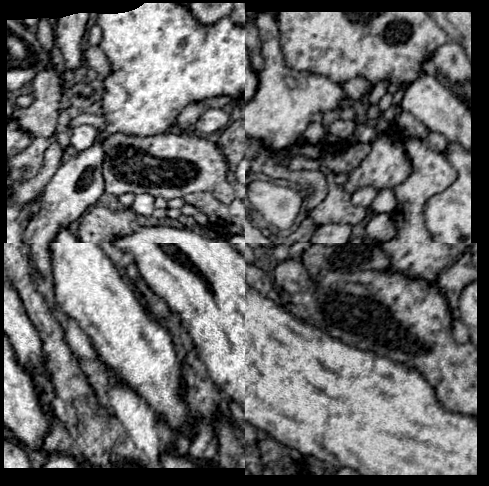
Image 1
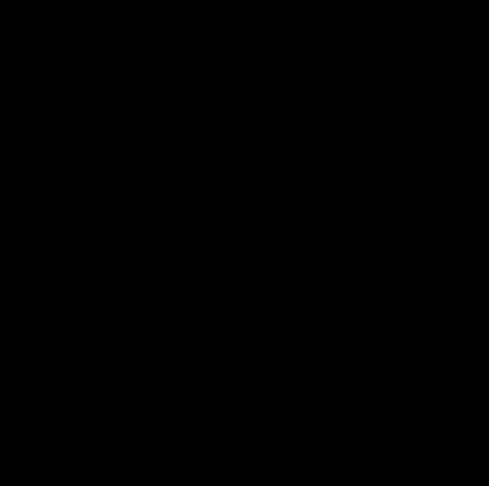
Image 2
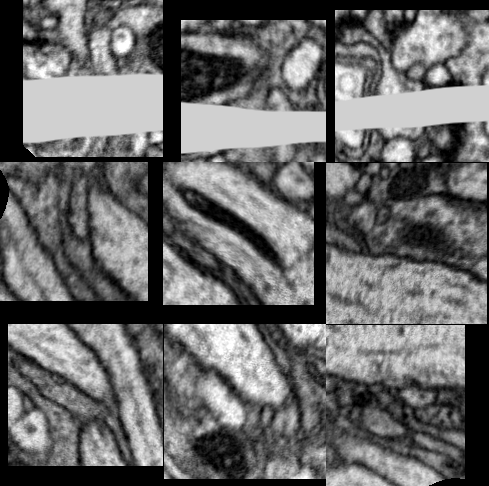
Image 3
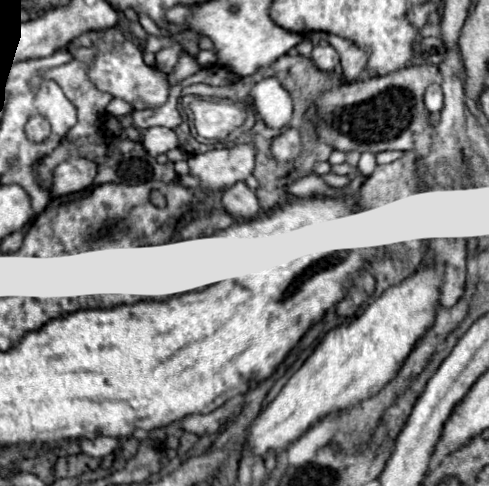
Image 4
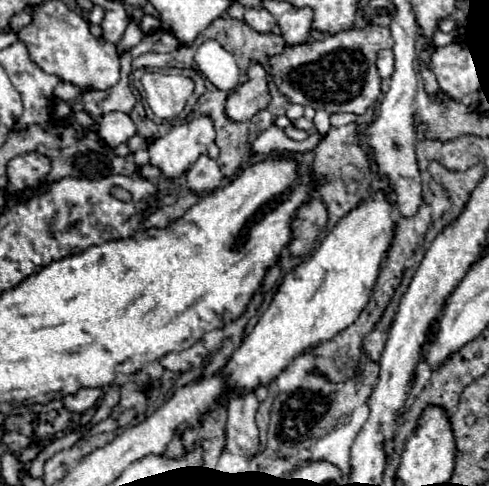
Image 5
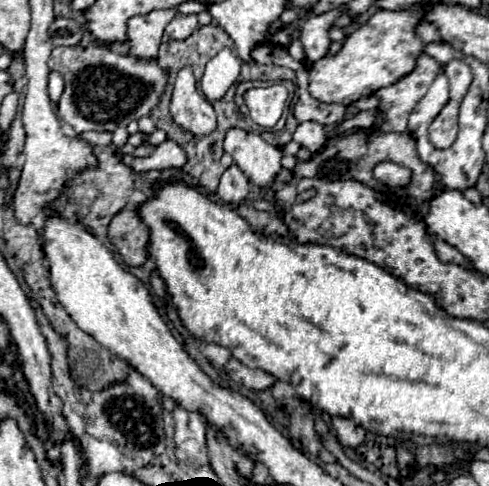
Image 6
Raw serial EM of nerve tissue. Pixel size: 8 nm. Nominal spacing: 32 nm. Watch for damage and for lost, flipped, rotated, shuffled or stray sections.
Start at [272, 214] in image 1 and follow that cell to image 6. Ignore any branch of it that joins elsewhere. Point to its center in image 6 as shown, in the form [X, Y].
[265, 105]

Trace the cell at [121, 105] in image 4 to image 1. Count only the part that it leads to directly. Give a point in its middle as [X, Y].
[383, 203]

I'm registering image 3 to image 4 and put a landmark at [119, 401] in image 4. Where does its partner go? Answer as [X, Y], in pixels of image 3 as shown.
[392, 353]

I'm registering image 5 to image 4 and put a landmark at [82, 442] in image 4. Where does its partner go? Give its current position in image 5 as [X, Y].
[64, 397]

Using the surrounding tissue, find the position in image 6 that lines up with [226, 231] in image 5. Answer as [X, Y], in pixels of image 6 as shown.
[208, 246]

